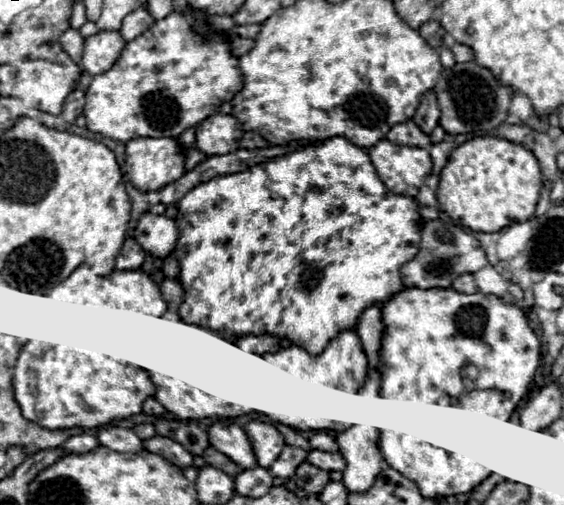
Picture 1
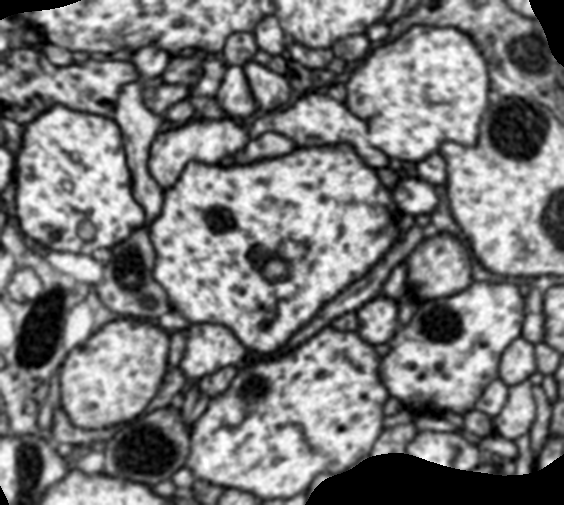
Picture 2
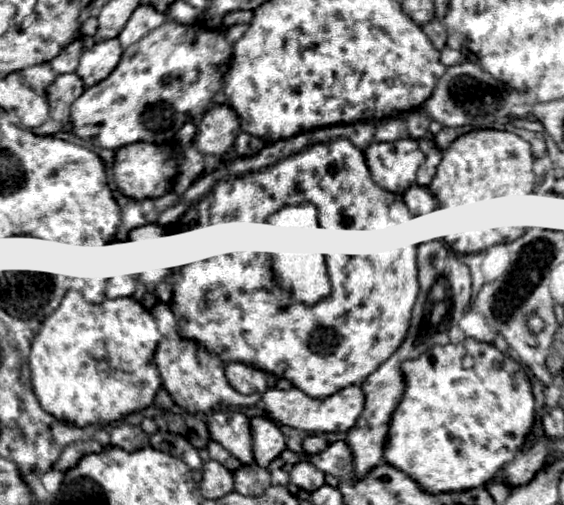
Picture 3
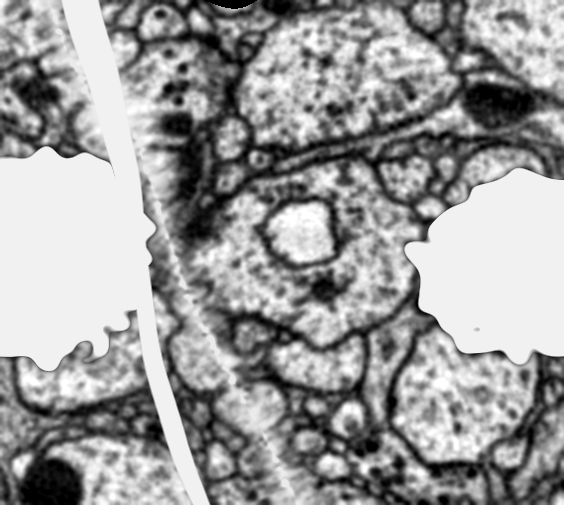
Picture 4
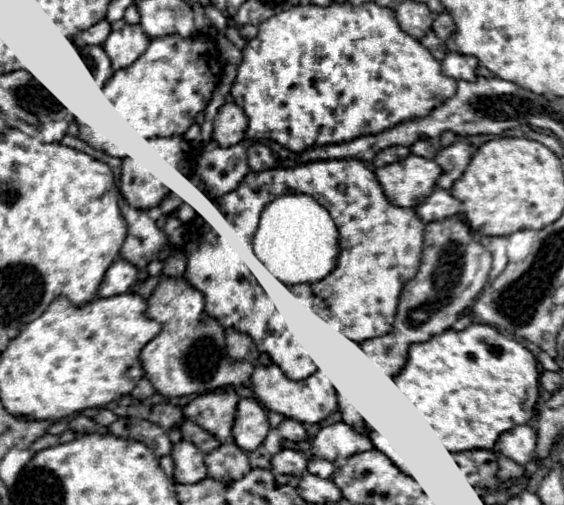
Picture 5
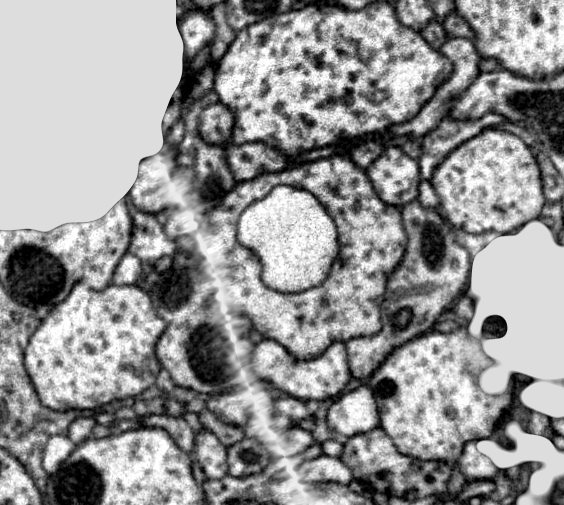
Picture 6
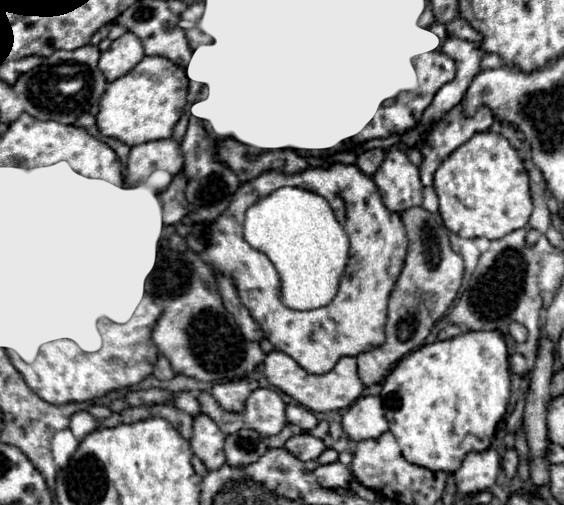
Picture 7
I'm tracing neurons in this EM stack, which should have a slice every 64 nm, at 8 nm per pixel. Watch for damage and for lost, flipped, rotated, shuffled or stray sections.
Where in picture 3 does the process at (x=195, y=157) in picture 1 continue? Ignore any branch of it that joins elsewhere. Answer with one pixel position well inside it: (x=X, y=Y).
(x=192, y=166)

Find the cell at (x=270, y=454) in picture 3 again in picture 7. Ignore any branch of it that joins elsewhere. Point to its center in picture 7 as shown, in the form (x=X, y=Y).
(x=266, y=412)

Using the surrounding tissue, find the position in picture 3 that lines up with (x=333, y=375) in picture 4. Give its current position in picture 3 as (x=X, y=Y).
(x=327, y=418)

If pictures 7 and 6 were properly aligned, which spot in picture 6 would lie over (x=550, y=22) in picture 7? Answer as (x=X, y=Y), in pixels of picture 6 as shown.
(x=557, y=27)

